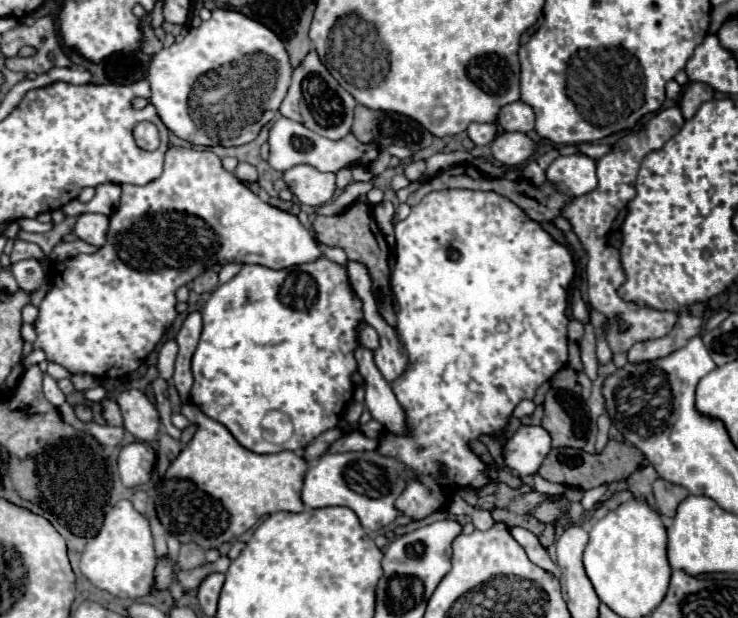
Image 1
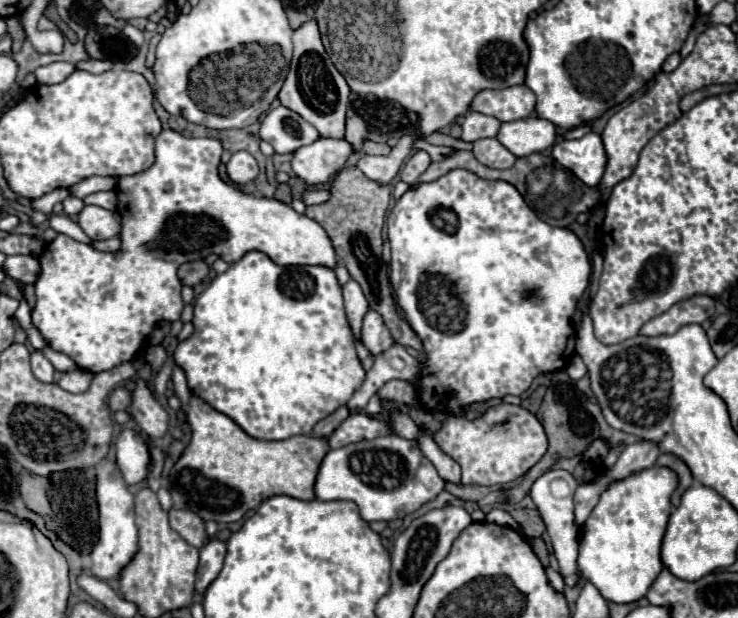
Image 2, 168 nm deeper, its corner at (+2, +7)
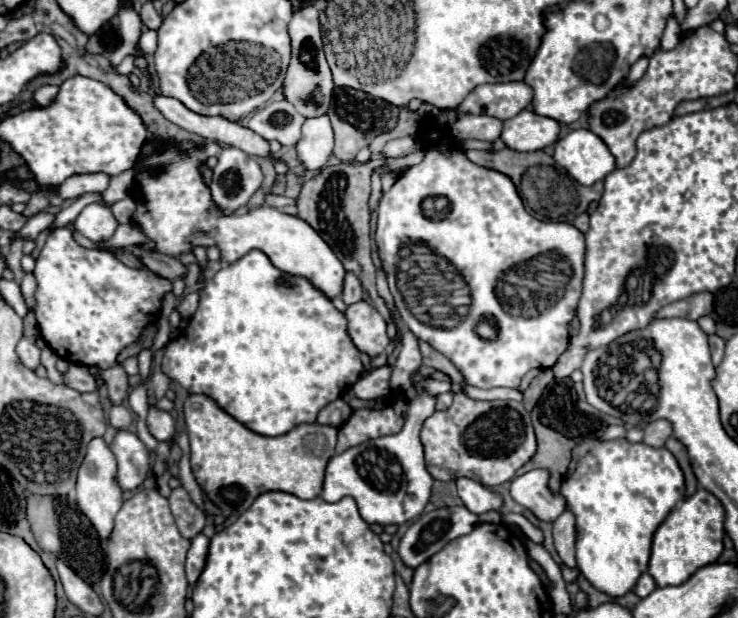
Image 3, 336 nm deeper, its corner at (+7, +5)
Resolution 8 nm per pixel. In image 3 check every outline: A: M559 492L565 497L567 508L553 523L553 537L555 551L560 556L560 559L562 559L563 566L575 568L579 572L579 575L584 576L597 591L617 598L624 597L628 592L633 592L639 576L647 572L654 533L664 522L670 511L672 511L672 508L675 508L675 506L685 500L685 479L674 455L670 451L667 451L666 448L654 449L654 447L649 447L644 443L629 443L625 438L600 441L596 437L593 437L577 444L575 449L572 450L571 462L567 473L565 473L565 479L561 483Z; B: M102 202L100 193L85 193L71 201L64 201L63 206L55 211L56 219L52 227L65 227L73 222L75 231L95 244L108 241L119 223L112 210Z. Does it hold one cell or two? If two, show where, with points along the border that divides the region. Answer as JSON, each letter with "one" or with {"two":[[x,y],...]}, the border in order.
{"A":{"two":[[568,507],[575,518],[574,560],[576,568]]},"B":{"two":[[101,204],[88,204],[75,217],[73,222]]}}

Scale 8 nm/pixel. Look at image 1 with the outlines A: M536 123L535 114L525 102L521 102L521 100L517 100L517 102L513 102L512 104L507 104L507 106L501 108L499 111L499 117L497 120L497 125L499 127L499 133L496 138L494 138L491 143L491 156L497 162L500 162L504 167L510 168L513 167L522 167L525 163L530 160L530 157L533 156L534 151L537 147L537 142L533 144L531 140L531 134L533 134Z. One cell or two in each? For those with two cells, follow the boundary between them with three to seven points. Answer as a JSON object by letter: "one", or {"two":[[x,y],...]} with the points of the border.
{"A":{"two":[[501,131],[520,131],[528,135]]}}

